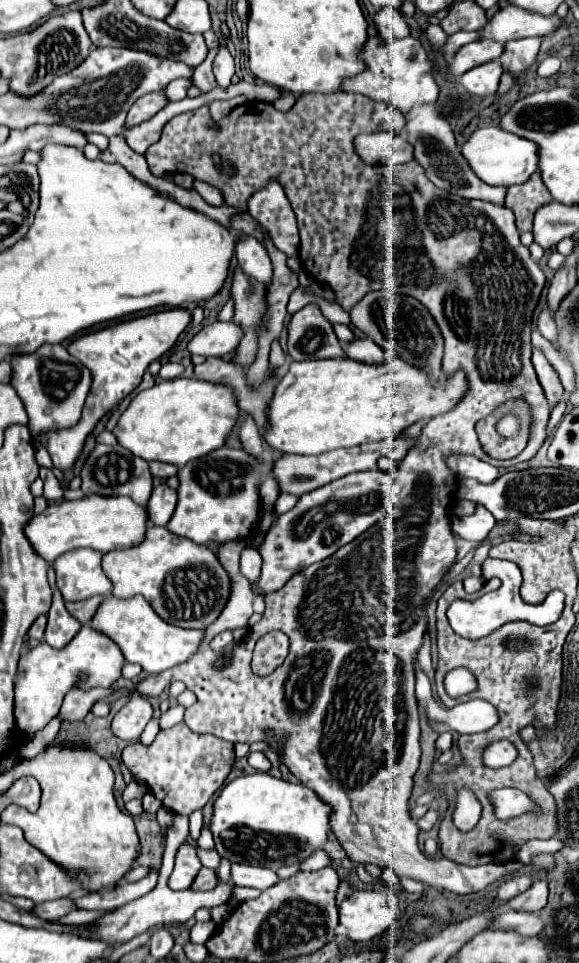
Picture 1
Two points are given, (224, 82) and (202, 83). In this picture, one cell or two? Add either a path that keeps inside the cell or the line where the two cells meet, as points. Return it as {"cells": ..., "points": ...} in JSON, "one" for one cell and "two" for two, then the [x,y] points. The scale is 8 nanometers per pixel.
{"cells":"two","points":[[217,86],[213,74],[213,62],[216,58],[216,55],[219,53],[219,47]]}

